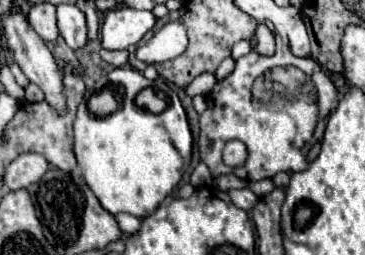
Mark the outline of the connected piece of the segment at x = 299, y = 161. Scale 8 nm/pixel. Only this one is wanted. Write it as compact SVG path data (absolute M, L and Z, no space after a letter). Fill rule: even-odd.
M279 40L277 42L277 54L267 58L261 56L257 52L249 52L247 56L241 56L235 62L235 70L233 74L229 74L225 80L219 80L215 84L215 88L207 94L207 110L201 114L199 122L201 122L201 138L199 138L200 159L209 166L213 176L221 176L221 174L229 174L229 166L223 164L221 160L221 152L225 142L237 138L247 146L247 162L241 168L231 168L231 174L237 174L245 180L263 180L263 178L273 178L277 172L301 172L309 166L307 160L307 152L303 152L301 148L295 148L291 140L285 140L285 120L283 118L269 118L269 112L257 112L251 104L251 86L255 82L257 76L265 74L267 70L275 68L275 66L297 66L303 68L303 72L311 72L311 76L315 72L319 72L319 80L317 88L319 88L319 108L325 116L331 114L331 110L335 110L337 102L337 92L333 82L325 76L325 72L321 70L321 66L313 60L313 58L295 58L291 54L291 50Z

